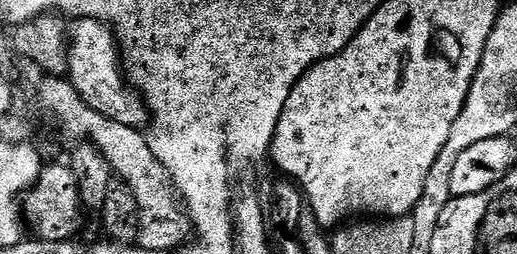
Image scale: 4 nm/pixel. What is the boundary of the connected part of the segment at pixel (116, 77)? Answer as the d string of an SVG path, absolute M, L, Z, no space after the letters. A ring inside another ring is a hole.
M89 17L71 22L66 77L71 81L74 91L78 91L78 95L82 95L86 104L94 107L94 111L98 111L98 115L106 115L106 119L122 123L131 129L139 130L149 124L148 106L144 104L144 98L133 92L126 84L117 38L104 22Z

